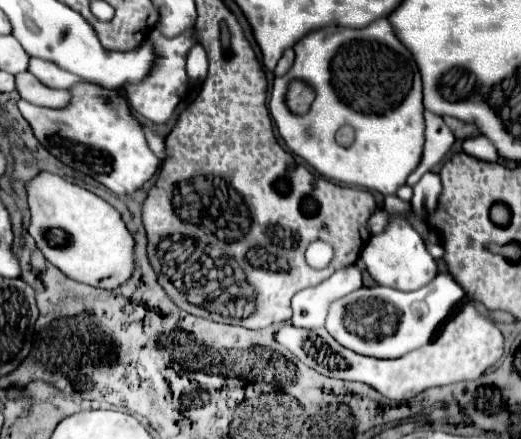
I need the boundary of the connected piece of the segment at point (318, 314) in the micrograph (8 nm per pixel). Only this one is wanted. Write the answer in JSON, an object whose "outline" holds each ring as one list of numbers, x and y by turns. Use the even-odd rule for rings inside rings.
{"outline":[[357,264,337,270,331,278,327,278,319,286,305,288,293,296,291,322,299,328,321,328,325,324,329,304,361,286,363,278]]}

